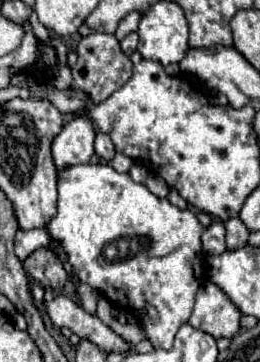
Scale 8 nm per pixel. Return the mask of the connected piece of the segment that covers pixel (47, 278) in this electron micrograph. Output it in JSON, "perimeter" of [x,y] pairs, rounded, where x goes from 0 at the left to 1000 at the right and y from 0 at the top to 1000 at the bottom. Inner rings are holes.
{"perimeter":[[[146,685],[123,696],[123,707],[92,718],[92,746],[169,796],[238,796],[262,768],[238,740],[238,718],[200,685]]]}

